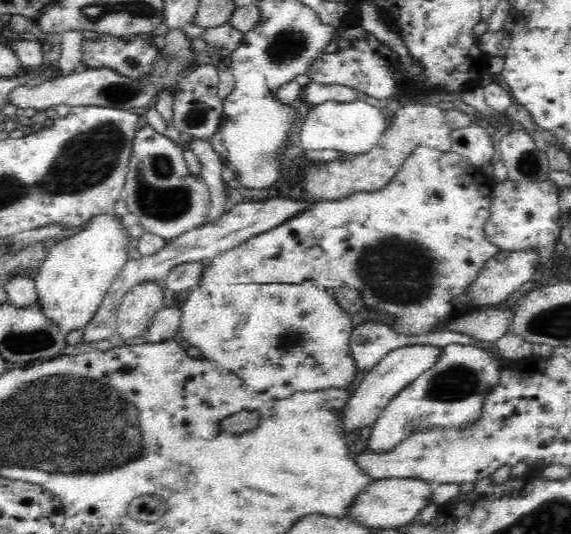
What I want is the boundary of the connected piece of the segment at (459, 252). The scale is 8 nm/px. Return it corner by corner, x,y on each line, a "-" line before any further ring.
418,146
399,168
389,184
377,192
357,192
331,201
315,201
306,211
283,224
247,239
239,246
211,259
199,285
241,282
319,282
323,288
359,286
366,309
381,310
393,317
392,329
399,335
419,336
441,322
474,313
467,295
469,284
479,276
485,263
499,254
497,245
485,238
485,224
494,194
492,182
467,157

